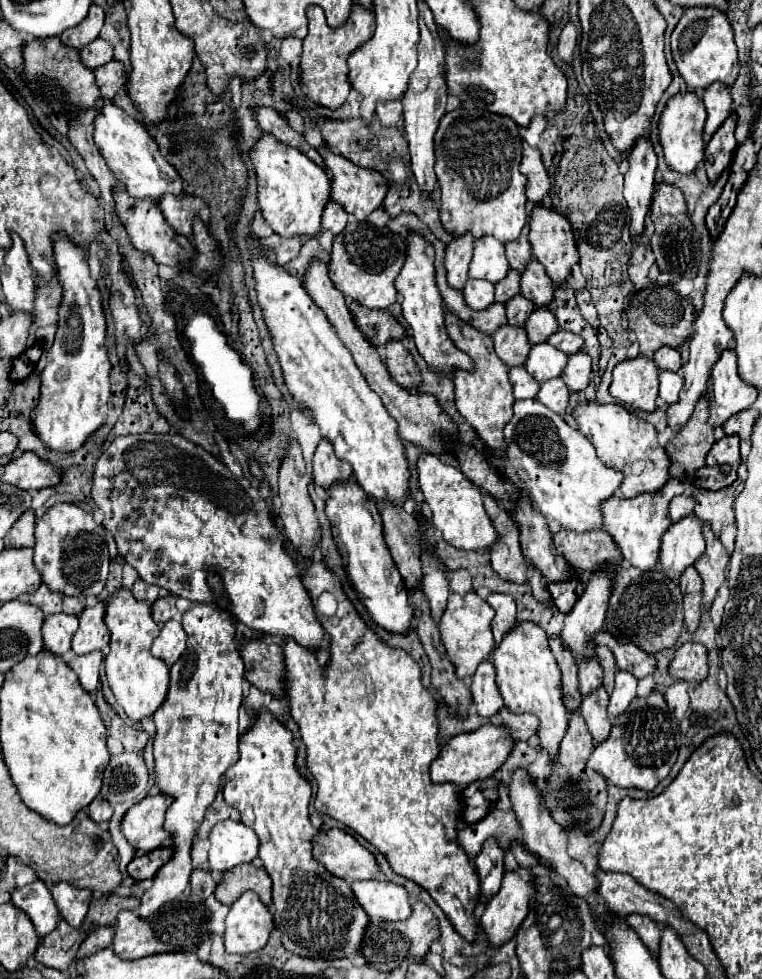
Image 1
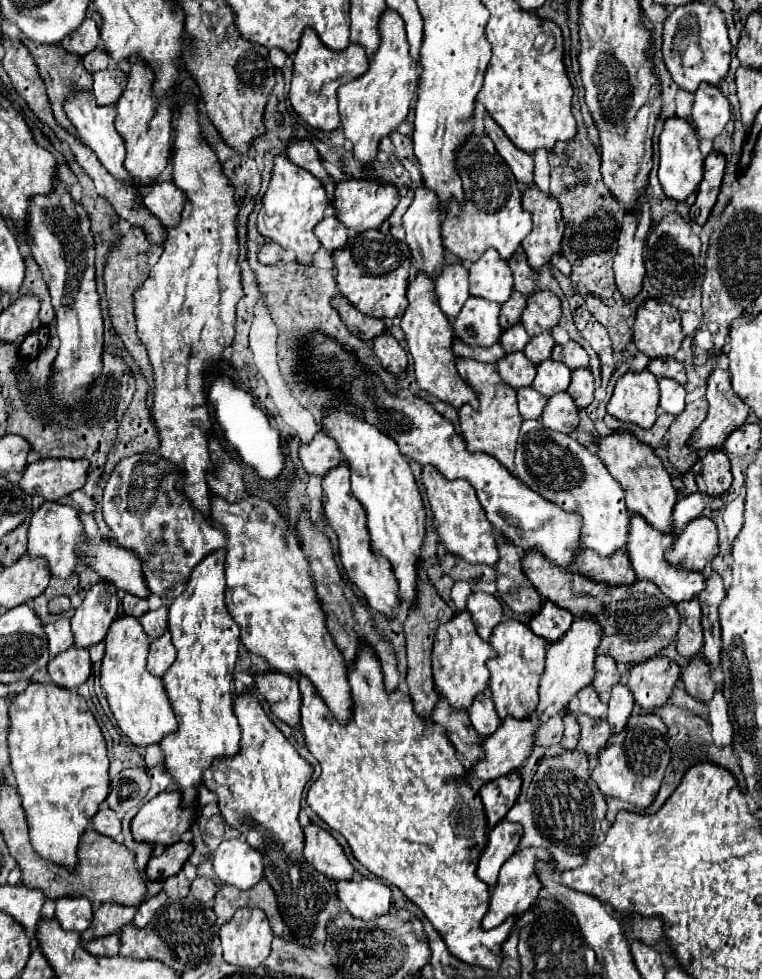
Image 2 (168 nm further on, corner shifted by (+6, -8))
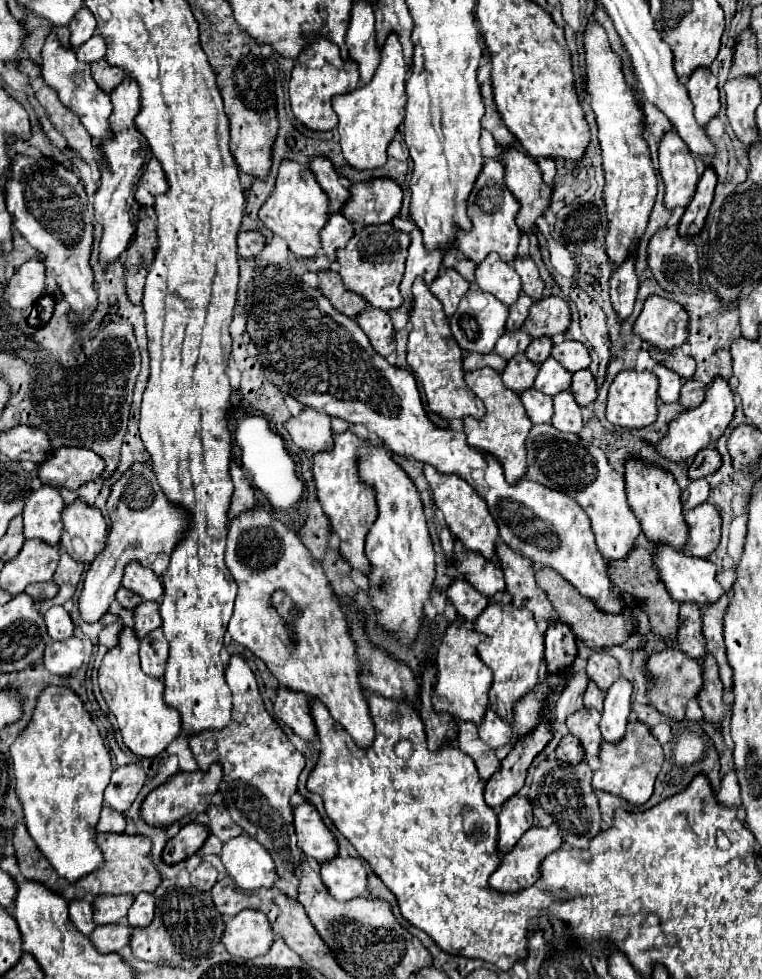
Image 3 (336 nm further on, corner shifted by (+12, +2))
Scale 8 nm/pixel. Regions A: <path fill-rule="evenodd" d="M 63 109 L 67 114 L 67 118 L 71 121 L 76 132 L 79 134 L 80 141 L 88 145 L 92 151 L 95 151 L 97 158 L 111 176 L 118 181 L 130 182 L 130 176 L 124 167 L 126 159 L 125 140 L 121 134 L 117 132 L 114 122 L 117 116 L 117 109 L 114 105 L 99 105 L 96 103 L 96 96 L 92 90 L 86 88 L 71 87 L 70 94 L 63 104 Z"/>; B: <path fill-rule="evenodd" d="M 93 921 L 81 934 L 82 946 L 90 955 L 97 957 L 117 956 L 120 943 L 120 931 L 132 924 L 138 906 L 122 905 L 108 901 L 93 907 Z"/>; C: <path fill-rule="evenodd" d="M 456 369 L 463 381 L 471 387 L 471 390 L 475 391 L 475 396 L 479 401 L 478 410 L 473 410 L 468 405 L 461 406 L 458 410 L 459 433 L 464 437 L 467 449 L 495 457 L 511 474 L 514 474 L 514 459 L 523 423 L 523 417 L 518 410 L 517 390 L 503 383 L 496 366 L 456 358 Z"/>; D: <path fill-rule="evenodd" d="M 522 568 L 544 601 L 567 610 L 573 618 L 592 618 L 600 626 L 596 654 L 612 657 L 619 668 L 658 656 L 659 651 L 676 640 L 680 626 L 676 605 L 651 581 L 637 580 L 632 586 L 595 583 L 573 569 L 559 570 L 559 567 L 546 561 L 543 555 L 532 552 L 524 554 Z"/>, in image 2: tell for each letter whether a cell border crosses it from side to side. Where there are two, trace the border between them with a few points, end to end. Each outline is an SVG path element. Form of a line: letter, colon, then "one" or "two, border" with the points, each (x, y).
A: one
B: two, border (119, 934), (114, 932), (92, 938), (82, 944)
C: one
D: one

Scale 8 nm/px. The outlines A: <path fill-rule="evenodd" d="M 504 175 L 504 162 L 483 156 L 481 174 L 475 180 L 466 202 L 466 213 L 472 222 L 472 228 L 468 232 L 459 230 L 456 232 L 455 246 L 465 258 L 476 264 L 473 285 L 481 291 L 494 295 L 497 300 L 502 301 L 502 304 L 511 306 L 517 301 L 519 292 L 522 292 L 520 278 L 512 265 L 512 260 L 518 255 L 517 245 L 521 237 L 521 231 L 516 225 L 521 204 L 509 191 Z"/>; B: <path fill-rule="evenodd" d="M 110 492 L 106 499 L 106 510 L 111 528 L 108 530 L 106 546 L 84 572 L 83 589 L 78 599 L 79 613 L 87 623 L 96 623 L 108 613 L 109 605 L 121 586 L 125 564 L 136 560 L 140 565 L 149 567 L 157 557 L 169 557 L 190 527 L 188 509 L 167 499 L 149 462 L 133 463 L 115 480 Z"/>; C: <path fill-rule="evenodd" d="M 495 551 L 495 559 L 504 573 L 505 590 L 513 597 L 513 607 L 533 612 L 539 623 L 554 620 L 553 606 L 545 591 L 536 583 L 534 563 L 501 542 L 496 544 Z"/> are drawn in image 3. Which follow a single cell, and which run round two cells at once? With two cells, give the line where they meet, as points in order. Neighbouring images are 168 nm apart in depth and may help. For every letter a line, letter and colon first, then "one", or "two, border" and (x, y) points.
A: two, border (511, 262), (502, 260), (492, 251), (476, 264)
B: one
C: one

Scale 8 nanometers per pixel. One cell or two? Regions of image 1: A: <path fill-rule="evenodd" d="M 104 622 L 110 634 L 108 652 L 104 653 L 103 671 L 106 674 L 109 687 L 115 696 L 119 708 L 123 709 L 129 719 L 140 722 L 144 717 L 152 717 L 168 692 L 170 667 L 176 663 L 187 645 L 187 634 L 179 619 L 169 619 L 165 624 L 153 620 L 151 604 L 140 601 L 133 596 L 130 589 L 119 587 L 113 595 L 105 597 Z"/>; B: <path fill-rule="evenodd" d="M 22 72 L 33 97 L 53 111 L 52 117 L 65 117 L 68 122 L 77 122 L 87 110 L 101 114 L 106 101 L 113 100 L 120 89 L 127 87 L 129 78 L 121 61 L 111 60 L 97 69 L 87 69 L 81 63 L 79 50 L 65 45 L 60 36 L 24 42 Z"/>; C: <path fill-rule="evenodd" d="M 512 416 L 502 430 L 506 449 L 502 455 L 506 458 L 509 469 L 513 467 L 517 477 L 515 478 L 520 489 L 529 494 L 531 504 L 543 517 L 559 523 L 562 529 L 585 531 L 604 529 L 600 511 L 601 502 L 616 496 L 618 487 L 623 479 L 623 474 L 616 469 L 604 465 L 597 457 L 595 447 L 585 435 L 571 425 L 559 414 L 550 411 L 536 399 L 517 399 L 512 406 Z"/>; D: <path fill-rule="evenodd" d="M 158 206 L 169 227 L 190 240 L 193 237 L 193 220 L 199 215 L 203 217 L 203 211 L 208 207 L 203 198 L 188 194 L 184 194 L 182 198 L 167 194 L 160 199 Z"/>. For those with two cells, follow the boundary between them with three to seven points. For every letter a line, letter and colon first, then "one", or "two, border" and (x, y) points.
A: two, border (161, 625), (158, 634), (151, 643), (150, 651), (169, 667)
B: two, border (94, 70), (94, 83), (102, 97), (106, 100)
C: one
D: one

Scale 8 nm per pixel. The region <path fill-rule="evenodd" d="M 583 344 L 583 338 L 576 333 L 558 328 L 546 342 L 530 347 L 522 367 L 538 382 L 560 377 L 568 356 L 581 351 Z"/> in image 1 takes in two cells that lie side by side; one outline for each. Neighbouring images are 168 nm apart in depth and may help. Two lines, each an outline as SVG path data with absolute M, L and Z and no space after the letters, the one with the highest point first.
M558 328L558 331L553 332L553 335L548 337L546 343L549 343L550 346L556 347L556 349L563 351L563 353L569 356L581 351L584 341L576 333Z
M536 343L530 347L524 365L529 375L538 382L560 377L568 361L568 355L549 343Z

